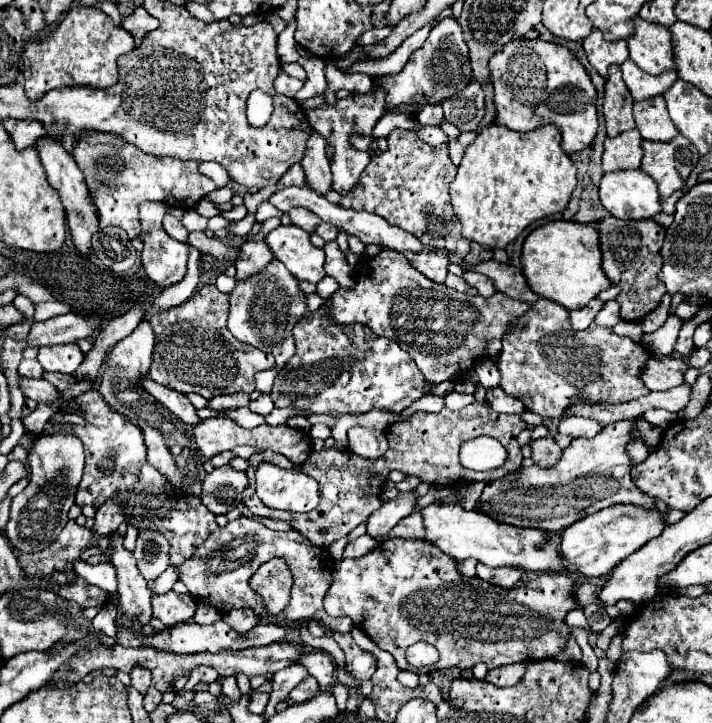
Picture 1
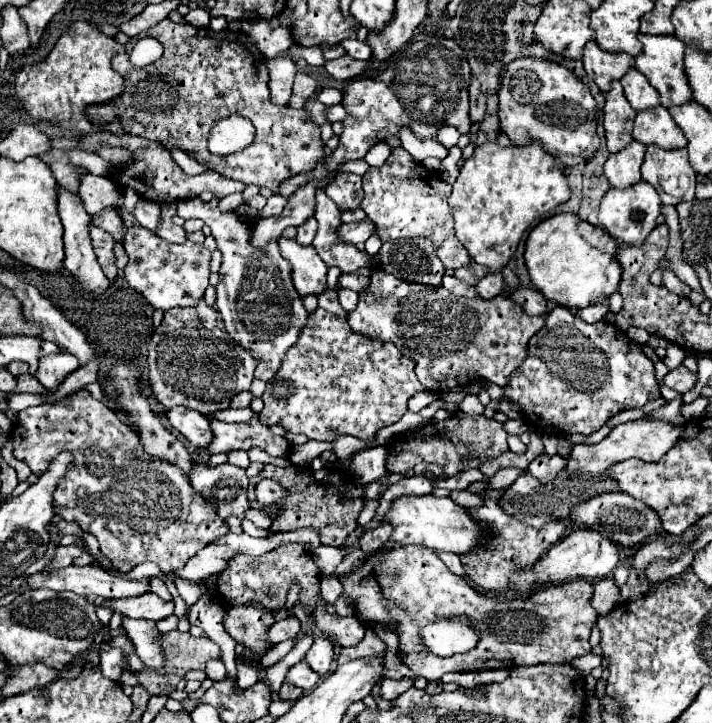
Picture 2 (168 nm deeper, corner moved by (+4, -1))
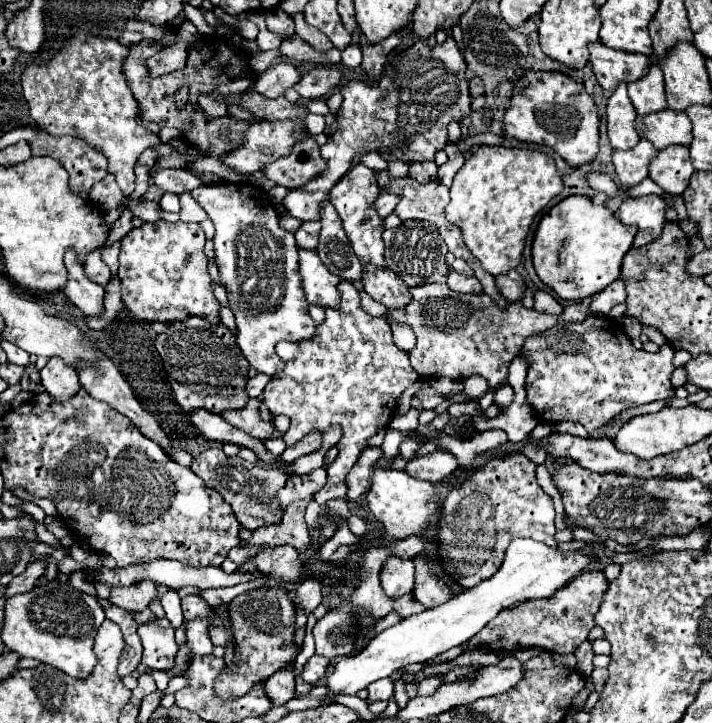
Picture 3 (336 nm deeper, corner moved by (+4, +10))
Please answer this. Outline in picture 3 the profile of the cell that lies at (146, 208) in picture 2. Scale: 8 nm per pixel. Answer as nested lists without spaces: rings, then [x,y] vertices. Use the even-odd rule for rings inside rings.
[[[74,36],[66,40],[64,48],[48,64],[32,64],[22,74],[24,98],[36,126],[52,136],[78,136],[92,148],[98,148],[108,158],[110,174],[116,176],[126,196],[134,192],[134,166],[138,156],[146,148],[160,144],[156,134],[136,122],[138,102],[122,72],[122,62],[128,52],[126,46],[112,38]]]

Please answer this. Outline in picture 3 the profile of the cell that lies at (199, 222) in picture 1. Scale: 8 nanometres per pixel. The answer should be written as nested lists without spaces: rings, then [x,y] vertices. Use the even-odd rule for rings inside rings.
[[[182,194],[180,196],[180,220],[182,222],[204,222],[206,220],[206,212],[202,210],[202,206],[192,198],[191,194]]]

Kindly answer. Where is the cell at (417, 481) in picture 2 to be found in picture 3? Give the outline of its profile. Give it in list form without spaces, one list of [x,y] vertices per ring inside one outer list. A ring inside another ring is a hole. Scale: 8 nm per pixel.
[[[436,450],[432,454],[412,458],[406,466],[406,472],[410,472],[410,476],[414,476],[418,480],[438,484],[444,478],[448,478],[450,474],[454,474],[458,470],[458,466],[460,466],[458,460],[450,452]]]

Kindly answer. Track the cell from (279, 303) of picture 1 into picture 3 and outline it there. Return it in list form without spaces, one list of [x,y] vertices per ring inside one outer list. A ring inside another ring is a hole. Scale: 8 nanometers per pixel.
[[[220,182],[198,186],[190,194],[206,210],[216,228],[216,264],[228,292],[230,310],[236,316],[236,342],[252,368],[274,376],[284,368],[274,346],[280,340],[304,342],[314,338],[316,332],[302,292],[302,278],[298,276],[298,246],[294,234],[280,226],[278,210],[258,186]]]

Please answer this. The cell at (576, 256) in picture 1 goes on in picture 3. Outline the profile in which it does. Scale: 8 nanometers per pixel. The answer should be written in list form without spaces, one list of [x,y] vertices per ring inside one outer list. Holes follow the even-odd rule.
[[[568,196],[538,224],[532,244],[536,274],[562,300],[580,302],[620,278],[622,258],[632,248],[636,232],[638,228],[624,226],[610,208],[596,206],[588,196]]]

